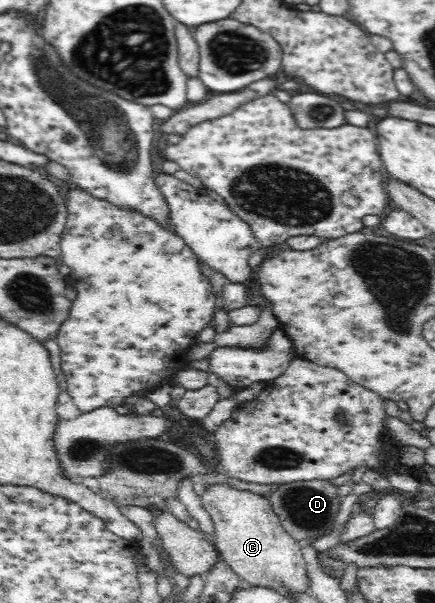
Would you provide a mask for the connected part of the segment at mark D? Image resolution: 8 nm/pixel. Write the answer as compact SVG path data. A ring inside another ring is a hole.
M300 481L284 484L276 492L267 495L271 510L279 518L279 524L288 534L299 540L318 540L330 534L336 527L336 518L342 508L343 496L330 481Z

